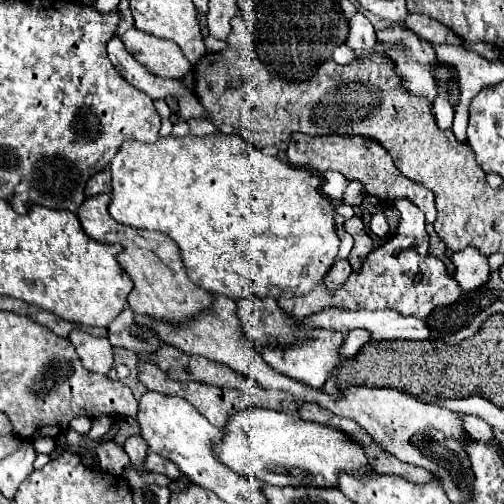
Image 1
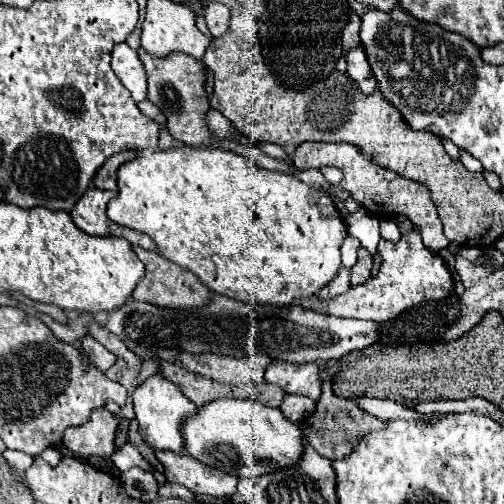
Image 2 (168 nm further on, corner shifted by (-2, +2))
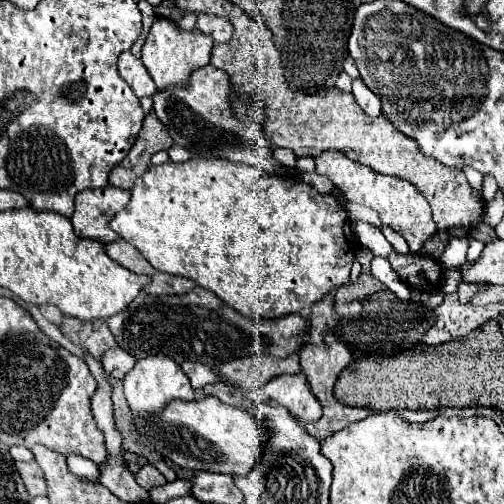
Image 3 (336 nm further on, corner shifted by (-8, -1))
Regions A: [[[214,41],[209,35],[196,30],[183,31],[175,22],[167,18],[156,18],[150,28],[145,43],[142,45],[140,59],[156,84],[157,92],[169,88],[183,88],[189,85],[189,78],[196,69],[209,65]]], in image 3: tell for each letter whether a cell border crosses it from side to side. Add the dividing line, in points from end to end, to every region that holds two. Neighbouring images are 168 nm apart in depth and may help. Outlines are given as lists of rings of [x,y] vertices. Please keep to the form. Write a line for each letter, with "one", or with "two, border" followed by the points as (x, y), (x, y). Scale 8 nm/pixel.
A: one

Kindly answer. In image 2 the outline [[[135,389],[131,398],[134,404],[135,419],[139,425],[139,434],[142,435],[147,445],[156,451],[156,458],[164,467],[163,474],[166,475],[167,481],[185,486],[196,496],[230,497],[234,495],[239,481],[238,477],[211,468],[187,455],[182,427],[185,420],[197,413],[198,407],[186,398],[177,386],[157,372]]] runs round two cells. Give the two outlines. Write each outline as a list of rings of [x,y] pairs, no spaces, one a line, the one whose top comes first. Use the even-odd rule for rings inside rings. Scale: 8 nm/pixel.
[[[157,372],[139,384],[132,393],[135,419],[139,425],[139,434],[152,449],[174,452],[179,456],[187,455],[182,434],[184,421],[197,413],[198,407],[182,394],[177,386],[163,378]]]
[[[157,450],[155,454],[156,458],[158,458],[158,462],[164,467],[163,474],[166,475],[167,481],[185,486],[188,490],[195,493],[196,496],[209,495],[214,497],[230,497],[234,495],[237,489],[238,477],[211,468],[211,466],[199,462],[199,460],[196,460],[196,458],[190,455],[179,456],[174,454],[174,452],[165,450]]]

